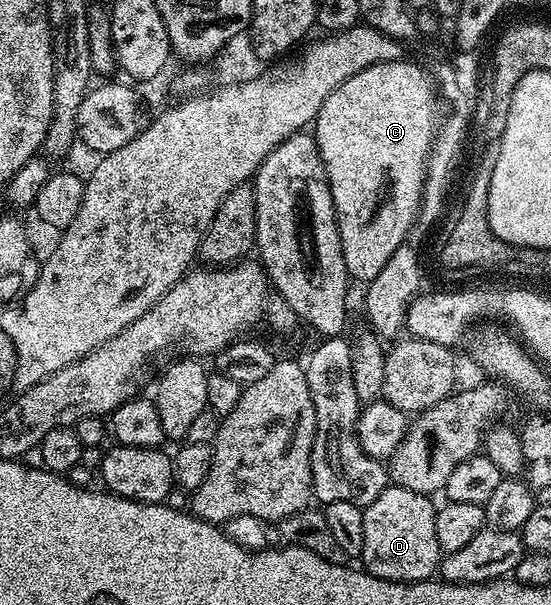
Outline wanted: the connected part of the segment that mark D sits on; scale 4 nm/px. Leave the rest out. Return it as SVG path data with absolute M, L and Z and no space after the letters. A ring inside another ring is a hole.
M389 486L384 489L374 502L364 509L364 525L366 526L366 542L362 553L363 571L383 580L393 580L403 584L413 584L419 580L430 580L437 575L442 553L438 546L438 534L434 534L434 518L437 505L431 504L429 497L423 492L406 490Z

